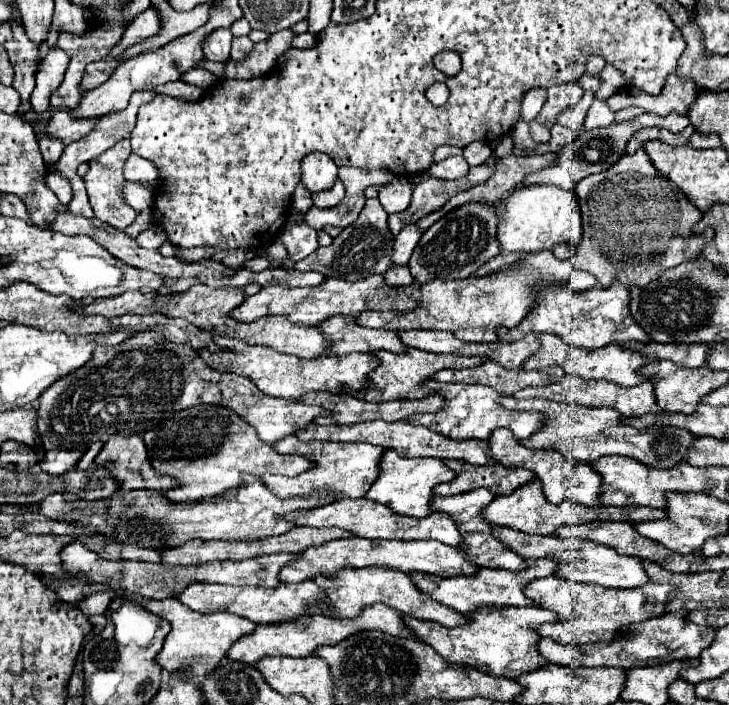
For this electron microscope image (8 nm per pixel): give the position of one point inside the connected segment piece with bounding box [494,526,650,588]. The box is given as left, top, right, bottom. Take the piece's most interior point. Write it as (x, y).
(579, 560)

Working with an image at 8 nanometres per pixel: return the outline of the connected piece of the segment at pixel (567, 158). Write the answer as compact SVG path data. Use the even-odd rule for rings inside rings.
M642 114L634 120L628 120L628 122L620 122L620 124L610 124L606 128L596 128L596 130L588 130L584 134L580 134L578 138L574 138L560 154L558 154L558 162L540 170L540 172L534 172L534 174L528 174L520 184L518 188L522 186L542 186L542 184L552 184L552 186L562 186L564 190L574 190L576 184L590 176L590 174L596 174L596 172L604 172L608 170L614 162L618 162L626 150L626 144L630 140L630 136L634 132L638 132L640 128L652 128L652 126L658 126L658 128L664 128L664 130L670 130L670 132L680 132L684 130L686 126L690 124L690 120L682 114L668 114L668 116L656 116L656 114Z

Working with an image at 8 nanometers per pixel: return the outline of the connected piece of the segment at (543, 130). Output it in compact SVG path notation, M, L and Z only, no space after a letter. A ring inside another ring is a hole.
M536 120L530 122L530 132L532 132L532 138L534 138L536 142L540 142L540 144L546 144L546 142L550 140L550 128L542 126L542 124L536 122Z

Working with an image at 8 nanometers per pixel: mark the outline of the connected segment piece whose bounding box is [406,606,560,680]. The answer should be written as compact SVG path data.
M532 606L532 608L492 608L492 610L478 610L470 614L472 622L468 626L458 628L446 628L442 624L430 622L430 620L416 620L408 616L406 626L416 632L426 644L430 644L434 650L440 650L440 656L446 658L446 662L454 666L474 666L478 670L484 670L488 674L500 676L500 678L520 678L526 672L534 672L544 668L548 660L538 654L538 642L540 634L536 634L536 626L544 622L558 622L560 618L552 614L550 610Z

